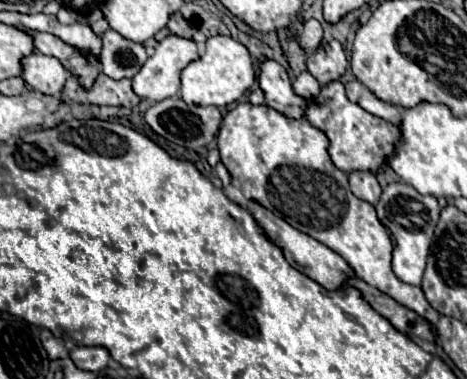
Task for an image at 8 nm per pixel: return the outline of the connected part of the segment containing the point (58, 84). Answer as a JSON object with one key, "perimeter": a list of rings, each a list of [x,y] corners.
{"perimeter":[[[33,51],[31,55],[21,59],[21,69],[23,69],[21,77],[35,91],[41,91],[45,95],[59,95],[63,91],[67,69],[61,65],[57,57]]]}

